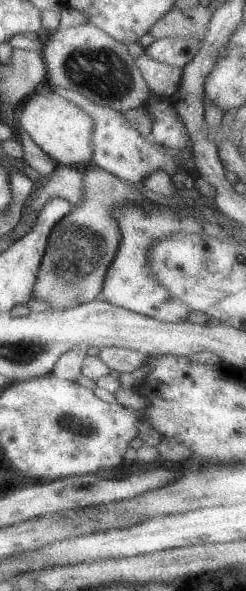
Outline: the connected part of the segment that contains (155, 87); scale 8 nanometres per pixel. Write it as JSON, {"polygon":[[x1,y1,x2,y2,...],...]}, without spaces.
{"polygon":[[146,52,135,59,143,78,151,92,159,97,171,97,180,89,184,72,182,68,172,67,165,63,157,62]]}

